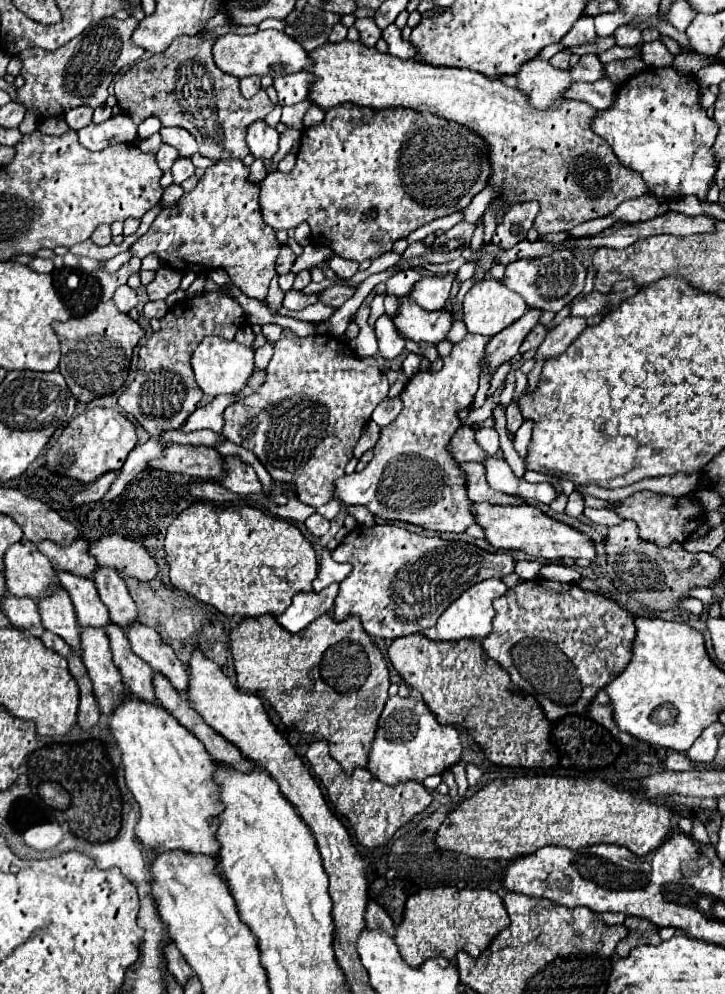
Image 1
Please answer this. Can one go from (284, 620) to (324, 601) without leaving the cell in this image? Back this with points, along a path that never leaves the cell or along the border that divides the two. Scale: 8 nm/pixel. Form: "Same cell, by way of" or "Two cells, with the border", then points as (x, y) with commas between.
Same cell, by way of (293, 621)

